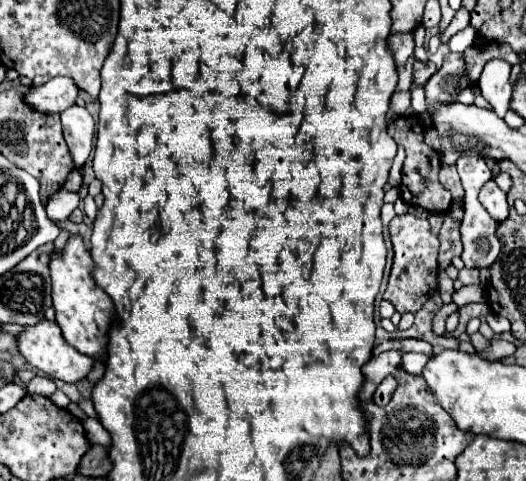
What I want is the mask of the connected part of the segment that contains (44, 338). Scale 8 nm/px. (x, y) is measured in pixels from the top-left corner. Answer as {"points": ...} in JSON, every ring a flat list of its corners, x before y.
{"points":[[43,319,41,323,37,323,33,327,25,327,25,331,17,337,17,347,19,347,21,355,27,359,27,363,31,363,33,367,37,367,45,375,49,375,53,379,61,379,65,383,77,383,77,381,81,381,93,369,93,359,87,357,87,355,81,355,79,351,75,351,67,343,63,339,63,335,59,331,59,325,55,321]]}

